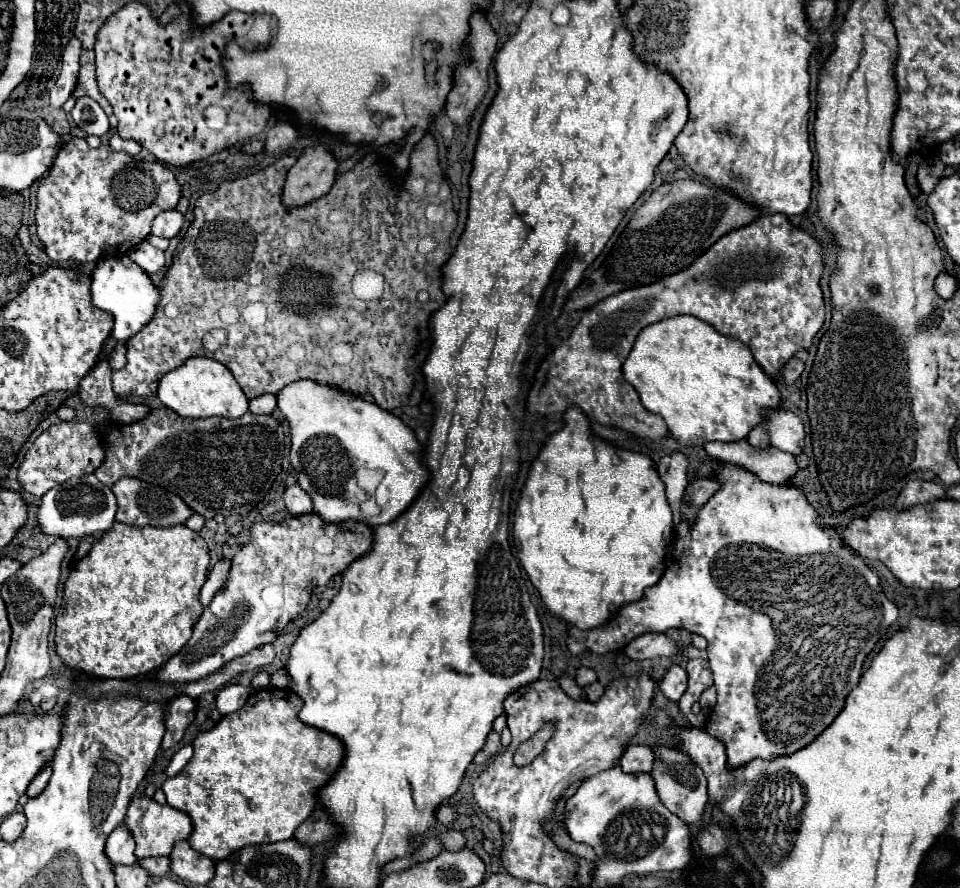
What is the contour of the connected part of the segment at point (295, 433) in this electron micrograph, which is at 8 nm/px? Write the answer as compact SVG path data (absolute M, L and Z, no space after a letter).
M296 380L284 386L278 394L278 408L290 422L292 430L292 450L290 450L290 464L298 472L298 484L312 496L314 512L320 514L320 504L326 508L328 504L328 520L326 522L342 522L342 520L364 520L360 512L360 502L356 498L368 498L368 494L356 484L356 470L384 470L384 478L376 490L376 502L380 506L380 514L374 518L366 518L370 526L380 526L396 520L422 492L422 488L430 480L430 472L424 464L424 446L416 440L412 428L408 428L400 418L382 410L374 402L366 402L356 398L354 394L342 394L332 390L332 386L320 386L312 380Z

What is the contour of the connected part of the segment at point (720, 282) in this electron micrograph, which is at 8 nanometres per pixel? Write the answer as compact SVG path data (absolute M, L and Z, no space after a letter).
M772 214L772 216L760 216L748 226L742 226L740 230L732 230L730 234L724 234L724 238L716 240L692 266L670 274L668 278L660 278L652 284L622 290L620 294L612 294L612 298L604 298L604 302L594 304L582 320L576 324L576 328L570 332L568 340L564 340L558 348L554 348L538 366L538 372L534 376L534 386L528 396L528 408L532 412L540 414L552 414L552 412L564 412L568 406L576 404L582 408L582 412L604 426L616 426L622 430L628 430L640 438L650 440L662 440L668 436L666 422L648 410L644 410L636 390L624 380L622 376L622 364L626 356L632 350L632 344L642 328L648 324L660 322L662 318L678 316L678 314L690 314L696 316L710 326L714 326L720 334L730 334L734 338L740 338L746 346L750 346L756 362L762 366L762 370L772 376L780 378L782 366L788 358L792 358L798 350L808 350L812 344L812 338L818 334L818 330L824 324L824 298L820 290L820 278L822 278L822 256L820 256L820 242L814 240L808 232L802 228L794 228L784 214Z

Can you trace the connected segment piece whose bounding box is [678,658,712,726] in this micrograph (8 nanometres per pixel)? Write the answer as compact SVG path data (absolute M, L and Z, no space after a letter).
M696 658L696 660L690 660L688 666L686 666L686 672L688 672L688 690L684 692L684 696L678 700L678 706L682 710L682 714L688 718L688 722L692 726L700 726L700 722L696 720L696 714L690 712L692 704L698 702L700 694L712 686L712 670L708 666L708 660L702 660L702 658Z

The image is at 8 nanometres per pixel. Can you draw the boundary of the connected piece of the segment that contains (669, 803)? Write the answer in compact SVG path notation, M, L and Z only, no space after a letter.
M656 744L652 750L654 750L654 766L652 766L650 776L654 778L660 802L664 802L664 806L672 814L682 818L686 824L698 824L704 814L704 806L708 802L704 772L700 770L700 766L692 762L692 758L686 758L684 752L674 750L672 746Z

